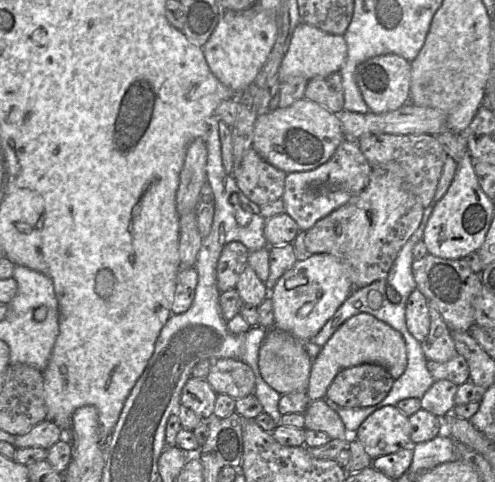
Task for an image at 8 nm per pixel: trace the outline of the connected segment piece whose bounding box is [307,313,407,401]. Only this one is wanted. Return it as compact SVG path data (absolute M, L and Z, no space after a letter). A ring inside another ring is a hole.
M359 313L344 322L313 359L307 388L310 401L324 399L329 386L341 370L361 364L379 364L394 380L397 380L407 367L407 350L403 336L367 313Z

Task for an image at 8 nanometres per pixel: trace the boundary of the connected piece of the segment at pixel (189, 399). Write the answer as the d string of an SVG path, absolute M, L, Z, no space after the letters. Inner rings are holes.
M190 377L182 389L180 404L192 410L202 420L209 420L214 417L217 395L206 379Z

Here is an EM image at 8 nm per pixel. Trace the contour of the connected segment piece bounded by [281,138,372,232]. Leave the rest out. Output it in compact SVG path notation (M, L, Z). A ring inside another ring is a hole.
M345 138L324 164L313 170L286 174L281 197L285 212L298 224L300 231L306 232L318 220L357 196L367 186L371 172L372 167L357 142Z

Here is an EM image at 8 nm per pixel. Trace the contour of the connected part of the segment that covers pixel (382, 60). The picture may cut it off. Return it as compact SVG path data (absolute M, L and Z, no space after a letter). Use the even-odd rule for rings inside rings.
M396 54L369 58L358 65L356 83L369 112L379 114L396 110L410 100L411 62Z

